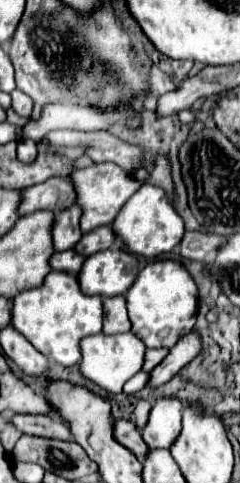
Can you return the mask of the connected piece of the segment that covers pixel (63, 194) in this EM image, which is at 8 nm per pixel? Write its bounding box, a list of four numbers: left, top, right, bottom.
[17,177,73,215]

